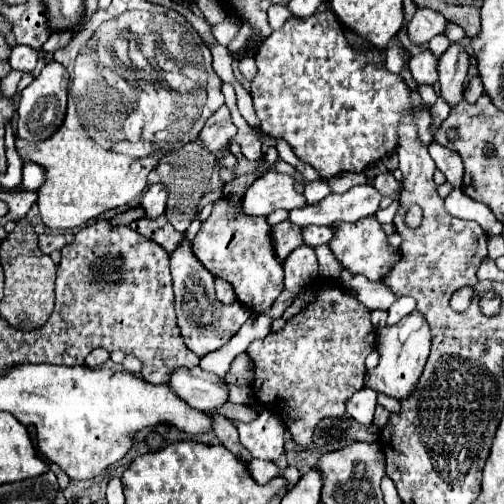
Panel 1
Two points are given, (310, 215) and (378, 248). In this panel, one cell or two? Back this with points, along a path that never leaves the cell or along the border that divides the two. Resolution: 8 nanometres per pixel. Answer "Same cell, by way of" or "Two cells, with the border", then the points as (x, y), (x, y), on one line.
Two cells, with the border (331, 226), (331, 224), (334, 224), (335, 222), (355, 223), (360, 221), (360, 219), (370, 218), (372, 215), (375, 215)

